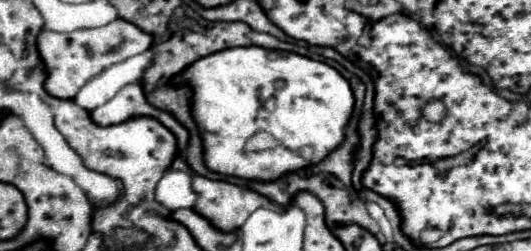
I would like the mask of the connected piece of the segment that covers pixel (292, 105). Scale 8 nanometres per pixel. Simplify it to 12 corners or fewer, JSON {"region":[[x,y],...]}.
{"region":[[233,47],[193,89],[205,165],[275,181],[343,143],[349,81]]}

